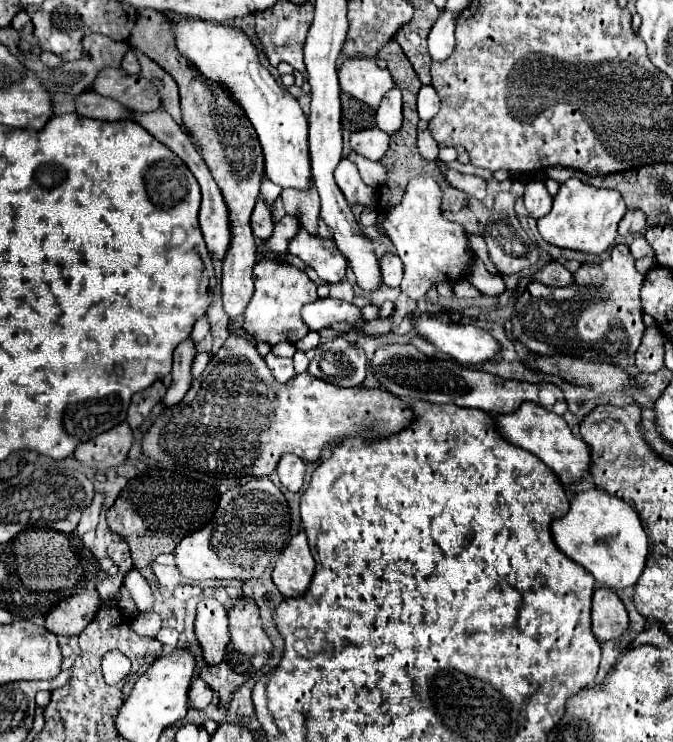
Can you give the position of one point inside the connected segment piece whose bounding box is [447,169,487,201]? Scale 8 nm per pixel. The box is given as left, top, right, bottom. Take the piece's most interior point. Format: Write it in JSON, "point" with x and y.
{"point":[472,185]}

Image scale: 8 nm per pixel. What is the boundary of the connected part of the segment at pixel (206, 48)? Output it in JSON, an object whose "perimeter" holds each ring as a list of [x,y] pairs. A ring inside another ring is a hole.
{"perimeter":[[[167,13],[167,17],[175,23],[179,51],[187,55],[187,59],[193,59],[193,63],[199,67],[199,71],[203,71],[203,75],[207,75],[207,79],[227,85],[231,97],[243,107],[243,111],[247,111],[247,117],[253,123],[263,147],[265,175],[281,187],[307,191],[311,187],[307,117],[301,111],[297,99],[279,87],[273,75],[261,65],[257,49],[249,37],[233,27],[219,23],[183,19],[171,13]]]}

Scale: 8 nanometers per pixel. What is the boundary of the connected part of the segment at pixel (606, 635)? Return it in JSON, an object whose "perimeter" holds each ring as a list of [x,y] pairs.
{"perimeter":[[[601,587],[593,593],[593,635],[599,641],[617,639],[629,625],[625,605],[613,589]]]}

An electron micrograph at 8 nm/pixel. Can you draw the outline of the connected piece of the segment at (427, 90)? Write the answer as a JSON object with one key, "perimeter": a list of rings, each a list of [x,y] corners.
{"perimeter":[[[423,85],[417,97],[417,109],[419,109],[419,117],[429,121],[433,119],[433,115],[439,111],[439,97],[437,91],[433,89],[433,85]]]}

